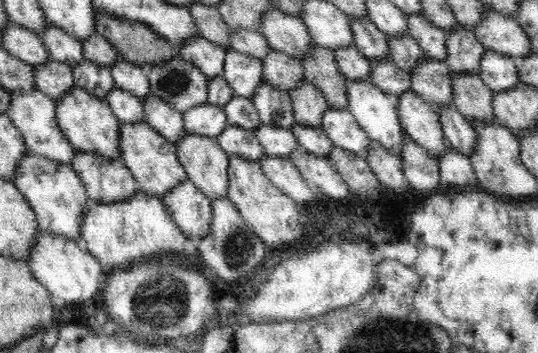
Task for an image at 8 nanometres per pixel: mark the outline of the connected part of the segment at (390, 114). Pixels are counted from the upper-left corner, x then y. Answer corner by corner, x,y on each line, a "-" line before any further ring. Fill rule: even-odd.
354,80
348,85
348,110
356,119
356,122
364,129
364,132
372,141
378,141
384,148
396,152
402,152
404,148
404,127
400,124
400,115
396,109
397,96
386,94
369,80

